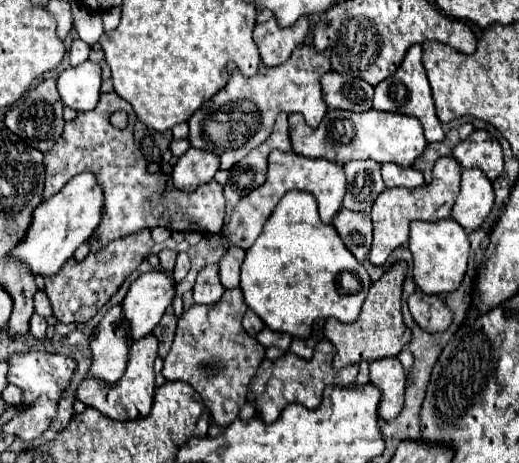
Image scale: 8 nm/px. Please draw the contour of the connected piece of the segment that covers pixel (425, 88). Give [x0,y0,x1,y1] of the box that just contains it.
[374,45,444,143]

